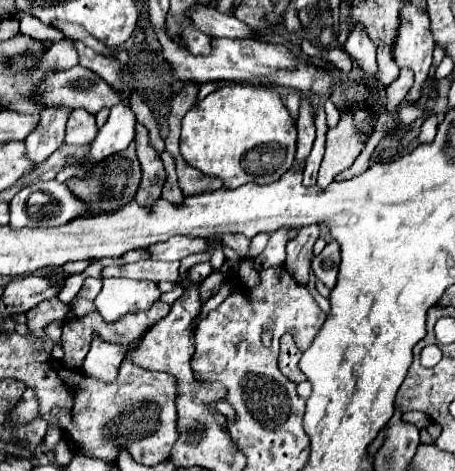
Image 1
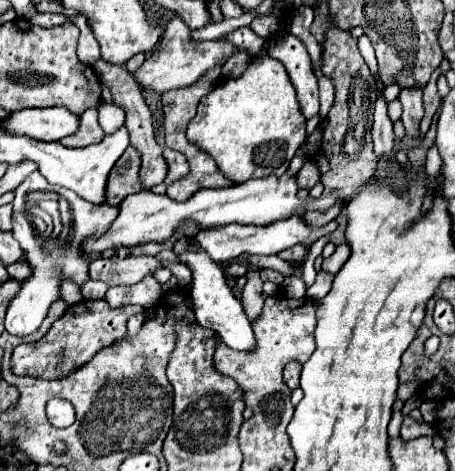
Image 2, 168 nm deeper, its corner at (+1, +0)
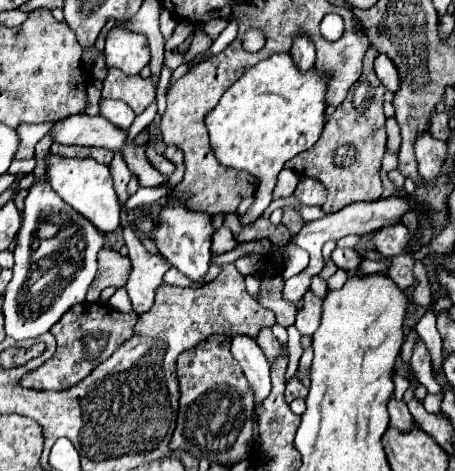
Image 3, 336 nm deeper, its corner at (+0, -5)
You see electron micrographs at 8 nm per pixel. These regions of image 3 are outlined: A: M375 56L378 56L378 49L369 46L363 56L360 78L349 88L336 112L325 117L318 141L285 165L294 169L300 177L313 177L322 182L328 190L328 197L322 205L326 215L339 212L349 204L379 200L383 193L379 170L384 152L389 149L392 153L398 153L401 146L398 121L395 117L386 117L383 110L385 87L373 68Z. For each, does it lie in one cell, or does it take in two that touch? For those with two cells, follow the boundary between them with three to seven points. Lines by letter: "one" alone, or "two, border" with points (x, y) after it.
A: two, border (387, 117), (384, 123), (387, 148)

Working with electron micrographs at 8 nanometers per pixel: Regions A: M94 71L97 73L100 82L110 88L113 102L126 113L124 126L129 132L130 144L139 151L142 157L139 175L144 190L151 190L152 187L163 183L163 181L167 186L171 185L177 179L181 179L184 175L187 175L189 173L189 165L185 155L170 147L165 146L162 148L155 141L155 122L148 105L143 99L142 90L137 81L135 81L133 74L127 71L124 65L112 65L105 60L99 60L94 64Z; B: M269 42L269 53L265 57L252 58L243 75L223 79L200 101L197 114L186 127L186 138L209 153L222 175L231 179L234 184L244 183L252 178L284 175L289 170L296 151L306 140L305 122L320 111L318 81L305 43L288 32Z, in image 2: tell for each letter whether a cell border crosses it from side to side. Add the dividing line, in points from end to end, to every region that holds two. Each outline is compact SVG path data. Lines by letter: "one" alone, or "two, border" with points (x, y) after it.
A: two, border (162, 148), (161, 151), (167, 165), (164, 180)
B: two, border (267, 54), (276, 58), (285, 67), (290, 82), (294, 87), (299, 108), (307, 118)

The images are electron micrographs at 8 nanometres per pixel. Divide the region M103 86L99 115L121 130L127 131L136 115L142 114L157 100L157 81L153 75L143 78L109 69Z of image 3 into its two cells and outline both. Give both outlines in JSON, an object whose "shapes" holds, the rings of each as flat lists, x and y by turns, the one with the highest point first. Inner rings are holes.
{"shapes":[[[109,69,103,86,101,98,122,100,137,115,157,100,157,81,153,75,143,78,140,75,126,75,118,69]],[[101,98,99,101,99,115,114,126,127,131,130,125,134,123,137,114,122,100]]]}

